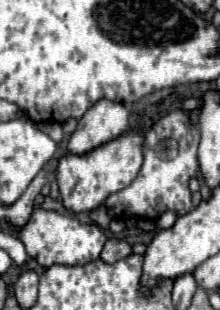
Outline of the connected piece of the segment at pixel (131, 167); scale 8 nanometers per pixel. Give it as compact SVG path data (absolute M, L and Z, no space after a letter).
M124 133L120 139L114 139L112 143L106 143L90 151L88 155L60 157L56 179L64 207L70 213L96 211L108 199L108 195L122 191L136 179L140 165L142 165L142 135L130 135L130 133Z

